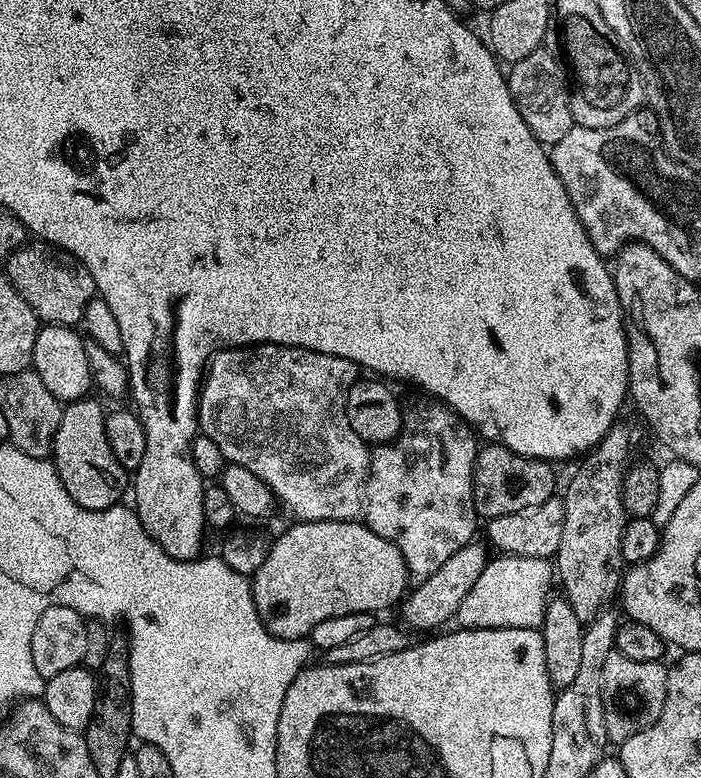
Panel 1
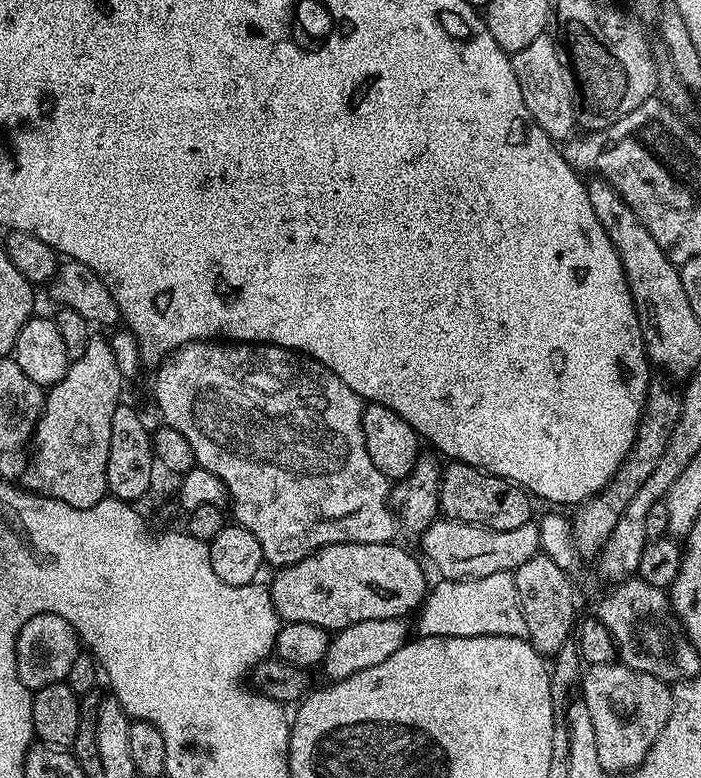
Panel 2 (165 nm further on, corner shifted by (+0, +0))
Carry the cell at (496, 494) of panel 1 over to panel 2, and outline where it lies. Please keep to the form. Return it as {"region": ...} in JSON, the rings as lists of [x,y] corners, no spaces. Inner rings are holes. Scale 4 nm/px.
{"region":[[[452,462],[442,476],[441,511],[449,520],[461,520],[467,524],[480,524],[494,530],[514,530],[533,519],[531,495],[512,480],[485,472],[469,464]]]}

